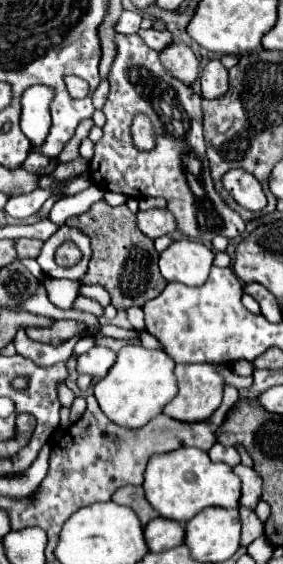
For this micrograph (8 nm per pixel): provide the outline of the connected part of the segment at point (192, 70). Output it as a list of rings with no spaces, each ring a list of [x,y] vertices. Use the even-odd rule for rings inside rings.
[[[171,42],[171,48],[163,48],[163,52],[159,52],[159,60],[171,76],[187,86],[199,78],[199,58],[183,42]]]

